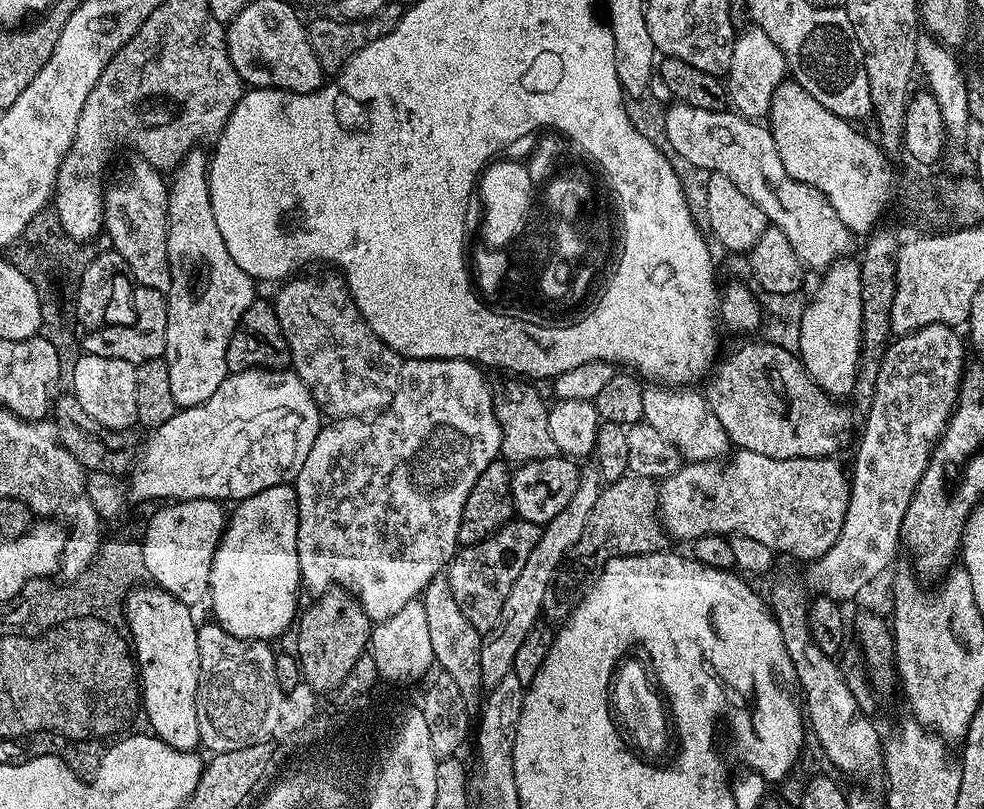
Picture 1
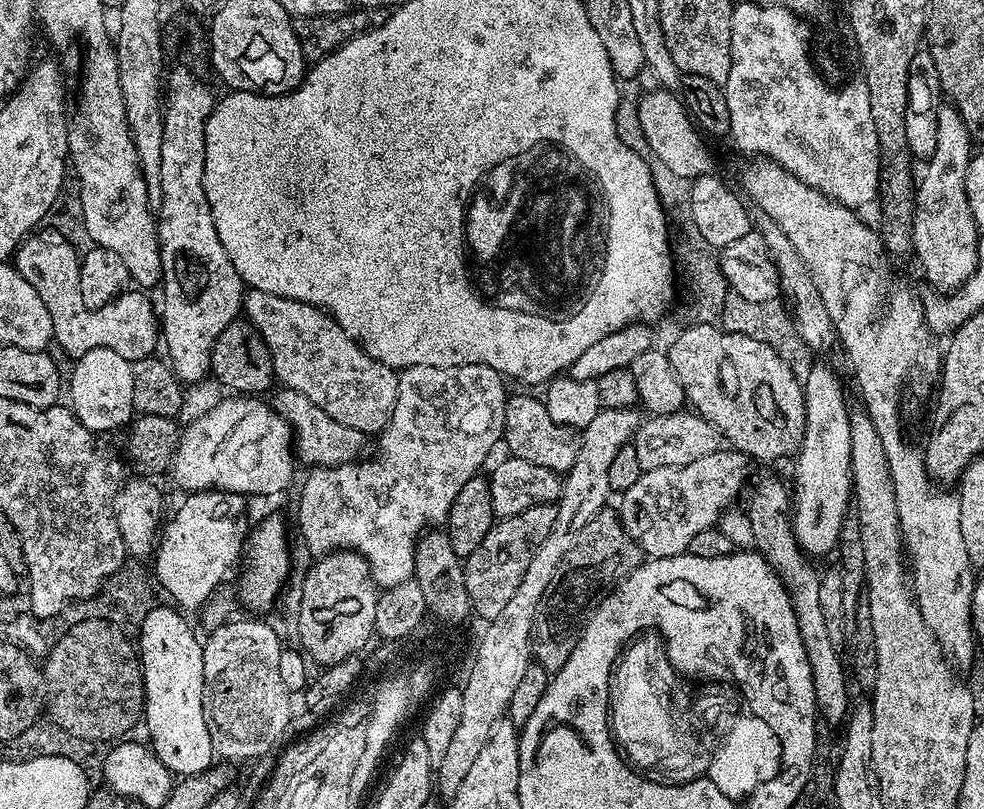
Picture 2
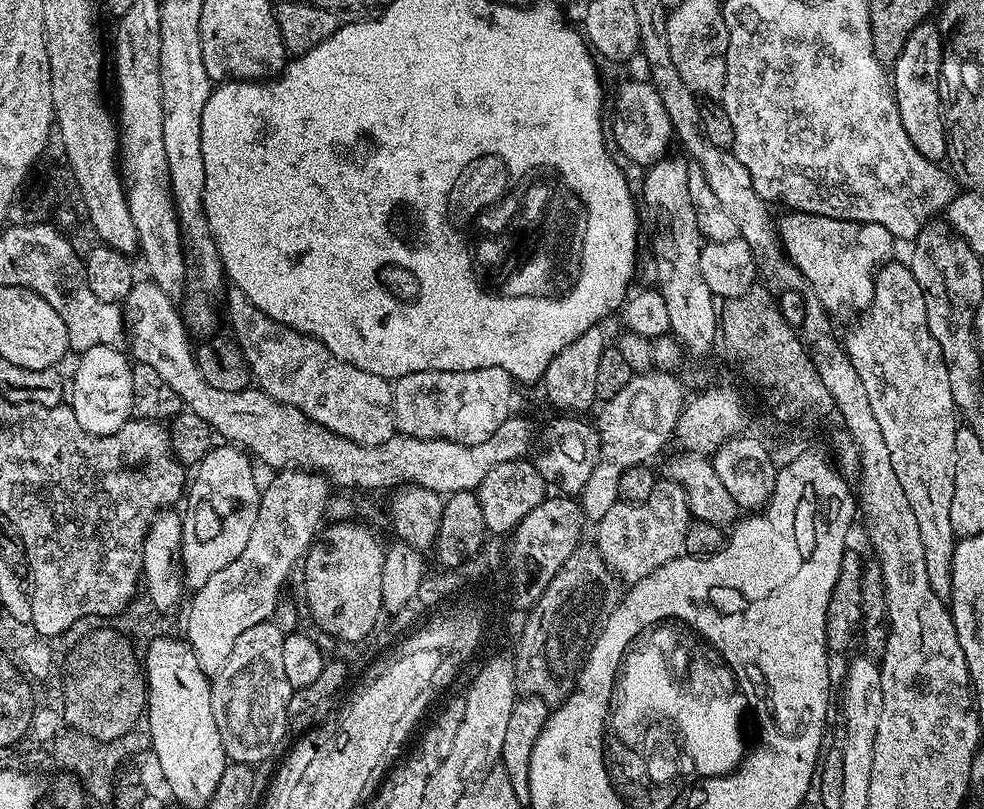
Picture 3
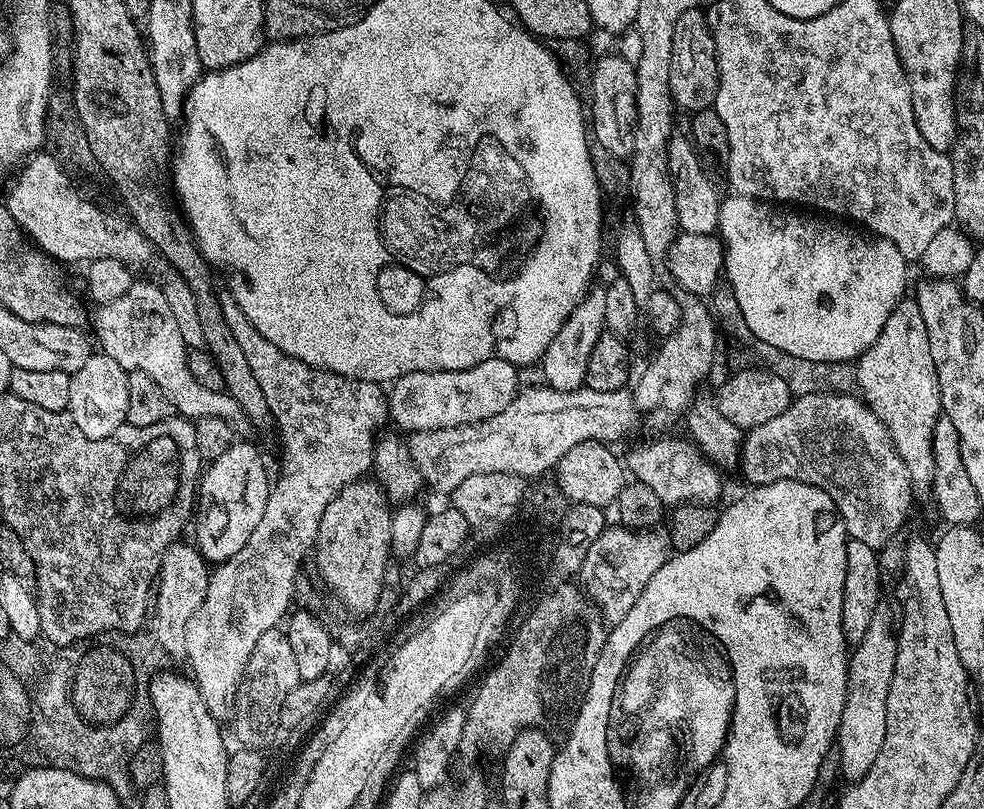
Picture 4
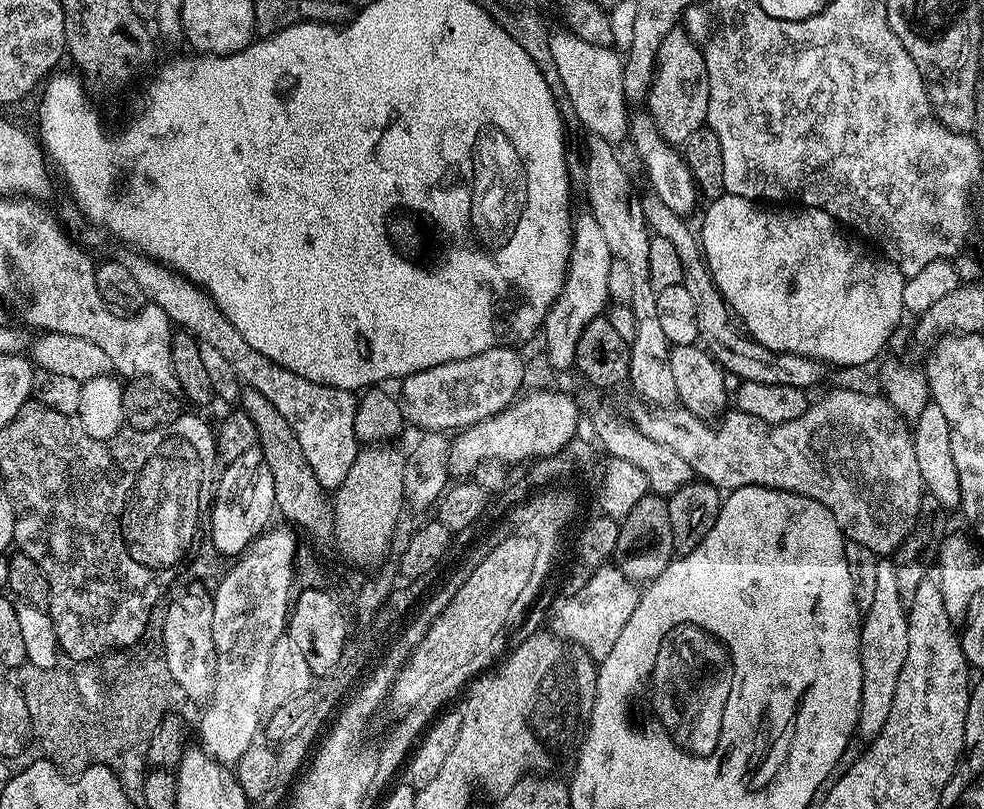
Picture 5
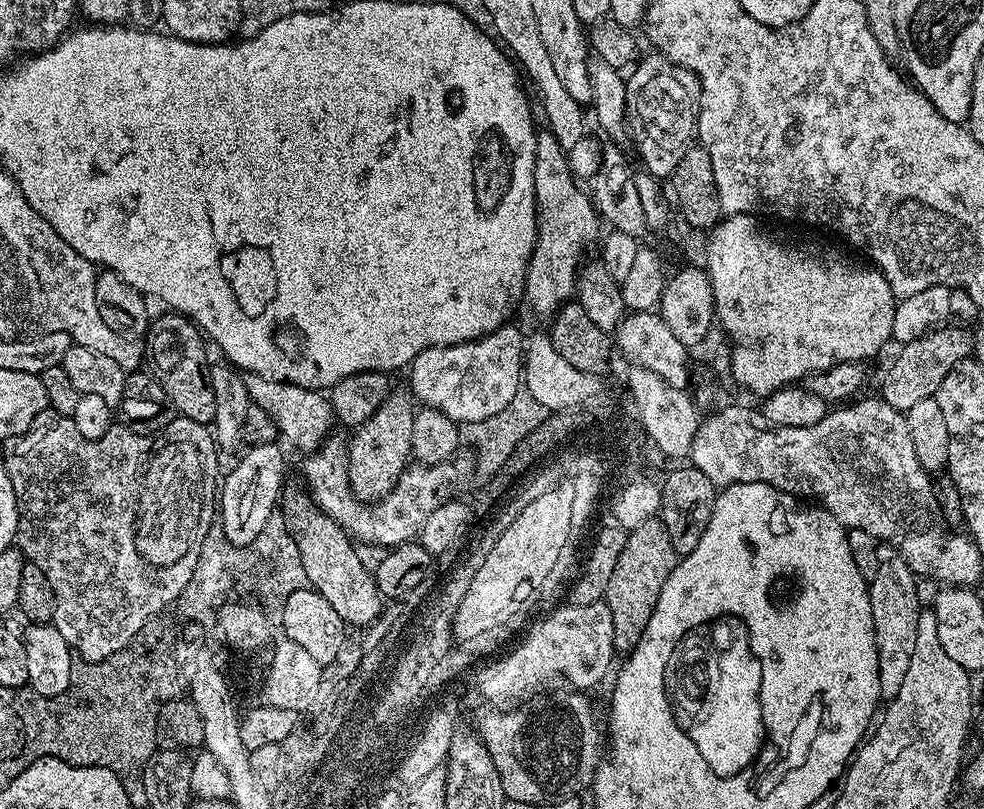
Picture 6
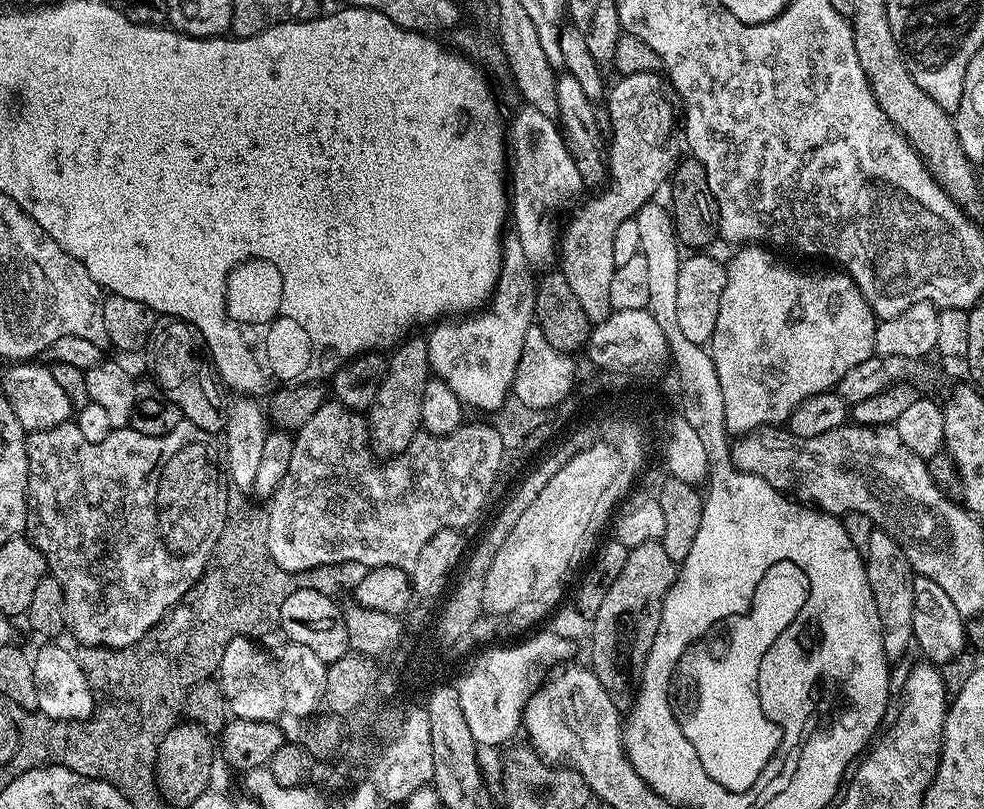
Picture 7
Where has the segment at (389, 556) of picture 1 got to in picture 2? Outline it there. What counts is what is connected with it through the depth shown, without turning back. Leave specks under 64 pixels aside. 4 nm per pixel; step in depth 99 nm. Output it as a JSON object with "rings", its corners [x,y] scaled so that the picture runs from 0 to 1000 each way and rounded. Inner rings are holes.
{"rings":[[[475,450],[474,452],[417,452],[405,461],[404,497],[400,497],[400,512],[398,520],[385,535],[382,549],[382,565],[379,569],[367,567],[357,574],[341,574],[338,578],[318,577],[317,583],[309,593],[305,603],[305,624],[301,628],[301,648],[305,651],[305,663],[309,672],[318,682],[318,689],[332,687],[334,682],[353,680],[362,682],[376,700],[378,718],[382,721],[383,728],[399,727],[409,719],[420,716],[421,712],[421,685],[423,684],[423,670],[432,658],[450,649],[455,640],[455,632],[465,616],[465,606],[474,601],[478,591],[482,591],[489,582],[488,577],[496,569],[496,562],[504,554],[504,548],[509,548],[512,538],[512,523],[514,522],[514,502],[516,501],[517,486],[512,485],[513,466],[493,450]]]}

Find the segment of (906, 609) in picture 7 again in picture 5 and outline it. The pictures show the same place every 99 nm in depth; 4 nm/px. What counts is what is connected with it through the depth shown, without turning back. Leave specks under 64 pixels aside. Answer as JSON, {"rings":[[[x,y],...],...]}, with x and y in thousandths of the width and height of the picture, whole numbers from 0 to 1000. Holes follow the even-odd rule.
{"rings":[[[902,690],[892,691],[892,711],[888,744],[877,758],[872,776],[872,808],[876,813],[876,868],[870,883],[873,913],[889,916],[890,909],[904,888],[904,871],[909,869],[909,853],[913,853],[913,833],[917,833],[917,818],[921,818],[921,803],[925,799],[923,759],[919,749],[917,717],[913,702]]]}

